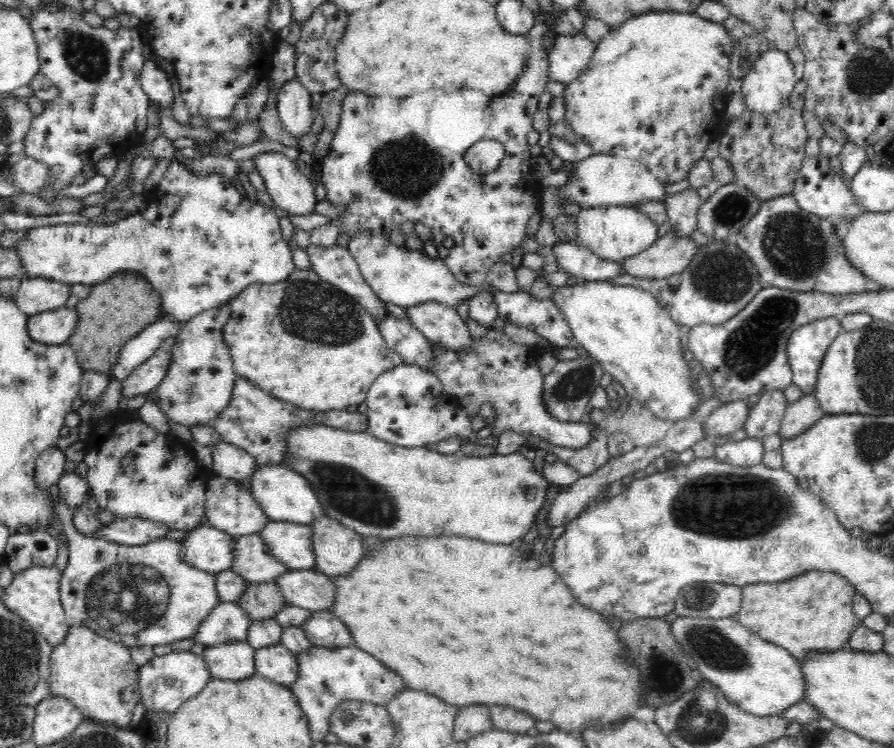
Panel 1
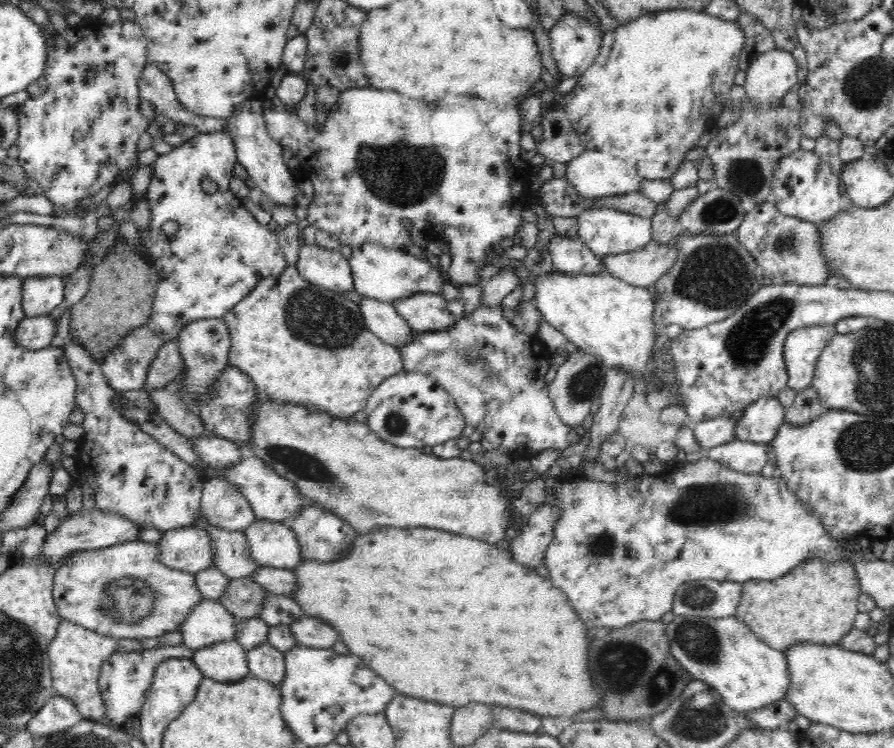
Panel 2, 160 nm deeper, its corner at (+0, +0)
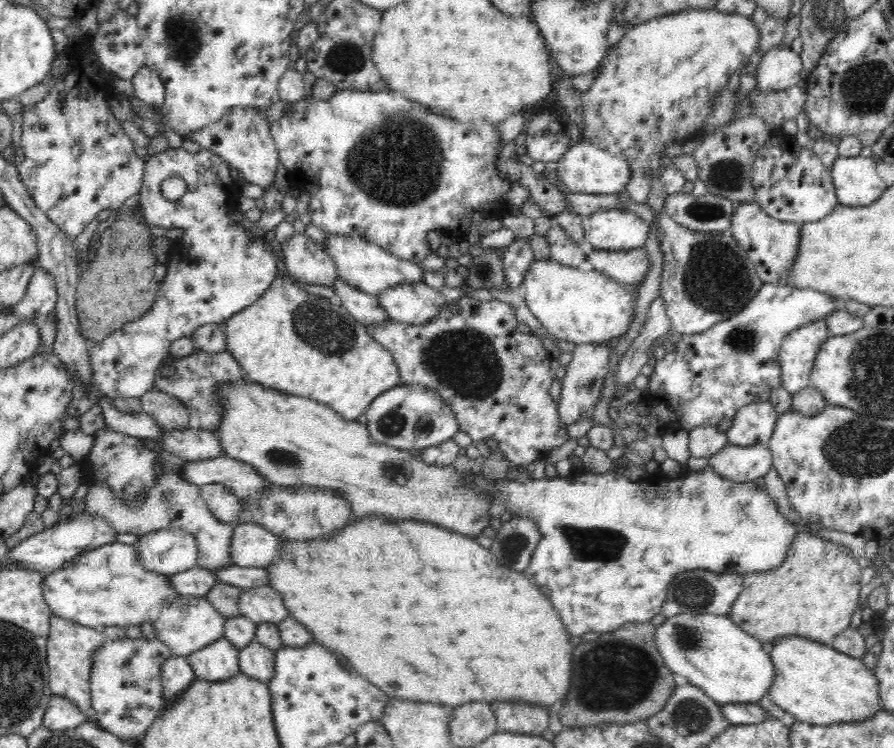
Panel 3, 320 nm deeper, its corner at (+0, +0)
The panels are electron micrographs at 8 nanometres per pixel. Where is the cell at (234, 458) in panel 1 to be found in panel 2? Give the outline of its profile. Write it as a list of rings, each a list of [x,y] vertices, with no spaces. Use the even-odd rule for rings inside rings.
[[[202,435],[190,440],[195,454],[212,468],[222,470],[231,467],[242,458],[240,446],[227,438]]]

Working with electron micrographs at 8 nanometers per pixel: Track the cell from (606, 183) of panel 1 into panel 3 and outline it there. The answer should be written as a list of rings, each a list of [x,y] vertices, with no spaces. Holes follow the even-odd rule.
[[[584,140],[572,144],[557,162],[557,178],[562,180],[566,184],[566,188],[572,192],[585,192],[588,194],[619,193],[625,190],[625,186],[634,175],[630,170],[630,165],[624,159]]]

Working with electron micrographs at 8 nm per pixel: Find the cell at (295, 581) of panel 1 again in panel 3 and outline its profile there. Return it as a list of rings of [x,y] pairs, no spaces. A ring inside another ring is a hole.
[[[230,565],[213,570],[217,581],[241,589],[268,585],[269,574],[265,567]]]

